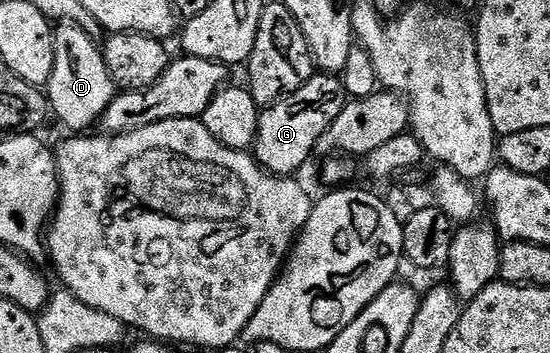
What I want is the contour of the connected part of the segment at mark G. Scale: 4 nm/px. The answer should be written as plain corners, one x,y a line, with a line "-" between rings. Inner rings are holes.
314,74
299,90
282,100
276,100
262,111
257,127
255,159
266,172
274,176
292,177
308,162
314,159
319,138
343,114
351,97
345,91
345,83
337,74

